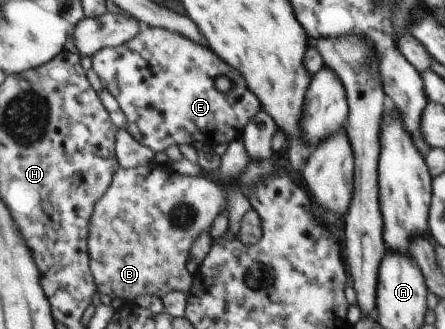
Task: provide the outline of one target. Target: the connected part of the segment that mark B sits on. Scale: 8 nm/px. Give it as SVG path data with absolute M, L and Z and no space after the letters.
M156 162L148 163L146 166L131 168L131 169L118 169L113 176L112 182L104 196L96 203L94 212L90 217L89 222L89 235L87 240L87 250L89 252L90 268L92 276L97 286L97 290L102 294L108 294L113 300L114 298L121 298L125 304L134 303L134 299L142 294L158 296L162 298L169 292L180 291L184 294L190 293L193 283L193 275L188 272L186 268L187 260L194 242L194 239L203 231L210 230L214 222L214 218L220 214L220 211L227 208L227 194L226 191L212 179L204 177L202 174L196 176L181 175L171 168L171 165L160 164Z

